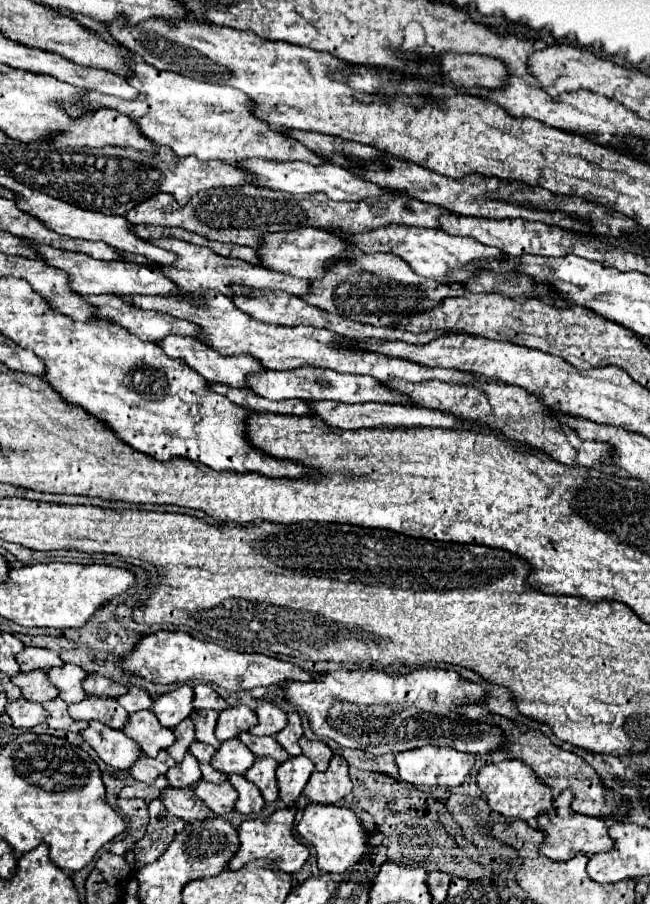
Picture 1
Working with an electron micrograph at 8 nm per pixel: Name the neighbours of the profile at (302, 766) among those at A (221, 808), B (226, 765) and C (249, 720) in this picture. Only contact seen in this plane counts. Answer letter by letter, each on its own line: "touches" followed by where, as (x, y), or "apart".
A: apart
B: apart
C: apart

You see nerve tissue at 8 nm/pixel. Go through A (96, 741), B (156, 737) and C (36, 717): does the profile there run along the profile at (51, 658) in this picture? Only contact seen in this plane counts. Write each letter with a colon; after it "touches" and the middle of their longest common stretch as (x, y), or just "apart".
A: apart
B: apart
C: apart

